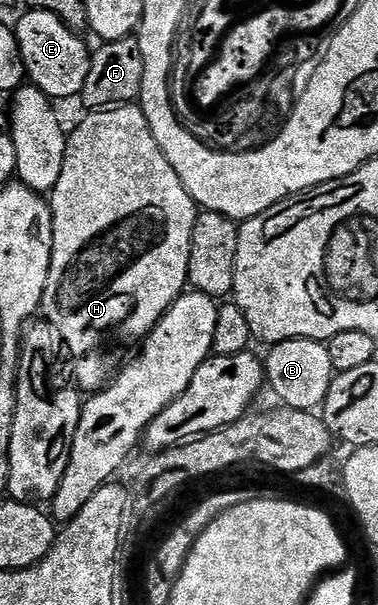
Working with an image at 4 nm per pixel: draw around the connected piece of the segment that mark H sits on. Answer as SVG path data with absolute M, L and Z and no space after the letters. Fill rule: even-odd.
M138 105L90 112L85 117L85 121L67 135L64 164L59 180L49 192L49 202L51 204L51 220L53 221L53 249L51 250L51 268L47 278L47 288L43 294L41 311L46 322L52 323L57 329L57 333L61 333L66 350L70 354L72 351L75 355L91 355L76 369L76 377L74 376L74 378L84 392L87 390L87 393L94 393L100 390L109 379L106 361L95 354L110 339L124 339L127 343L136 342L135 344L146 339L148 333L159 324L160 317L179 300L180 295L184 294L185 288L188 286L187 266L189 265L189 249L193 237L197 204L193 201L193 197L189 197L185 185L181 185L181 177L177 177L177 173L173 173L173 165L169 165L161 145L157 145L157 137L153 137L153 129L149 129L149 121L145 117L142 107Z

